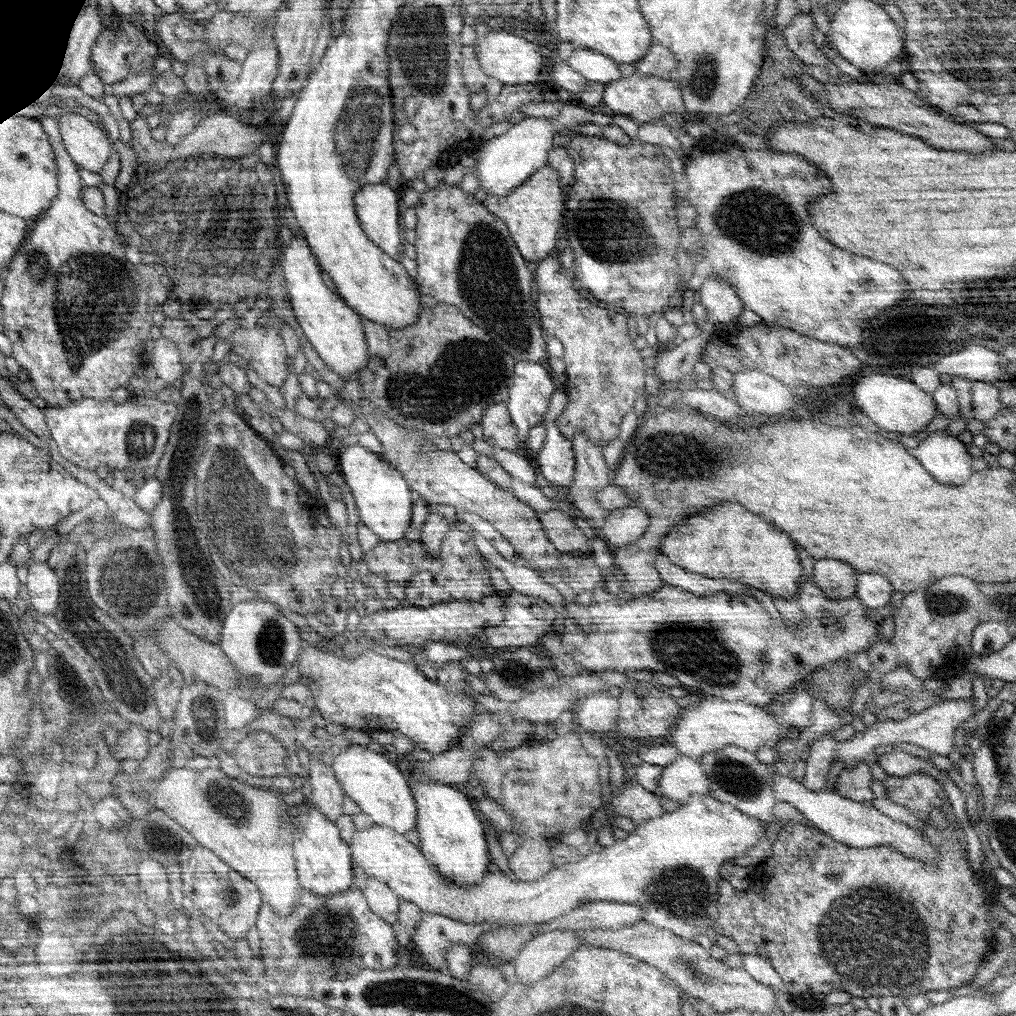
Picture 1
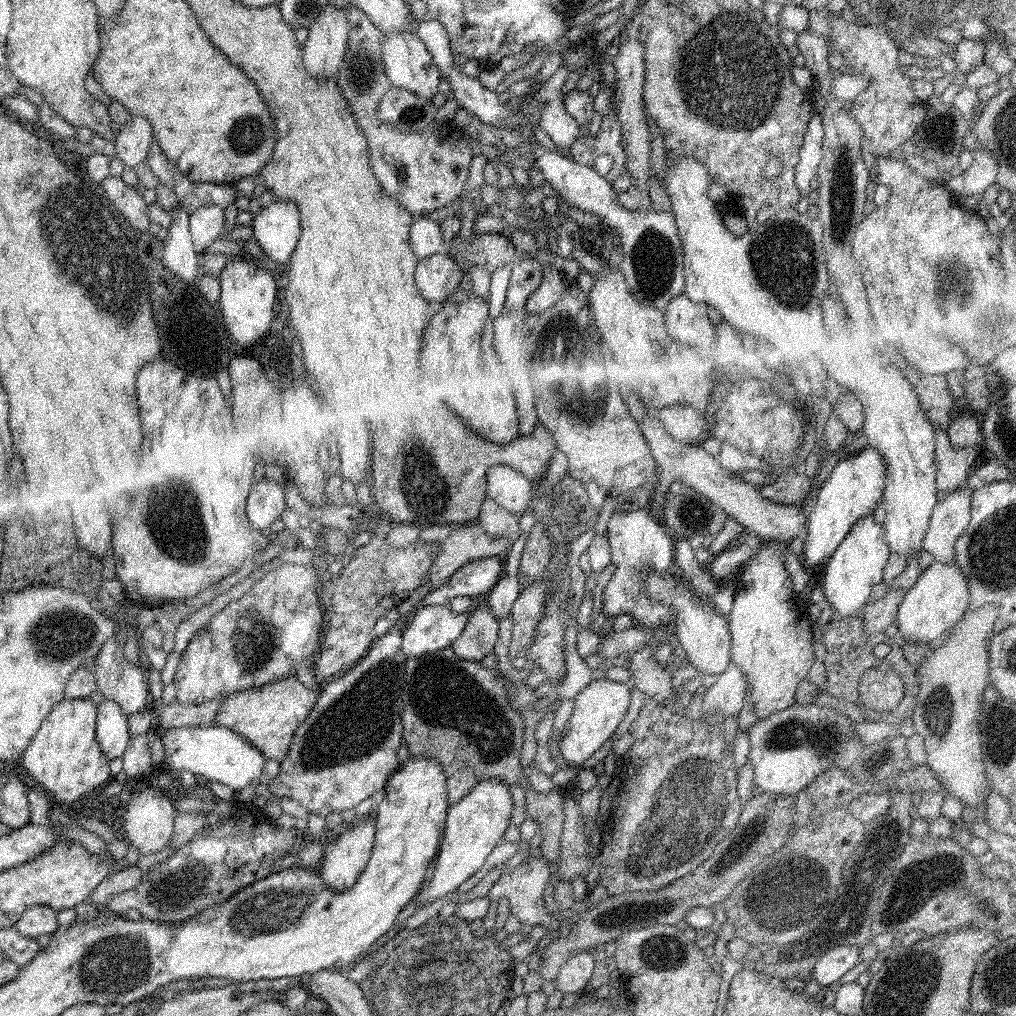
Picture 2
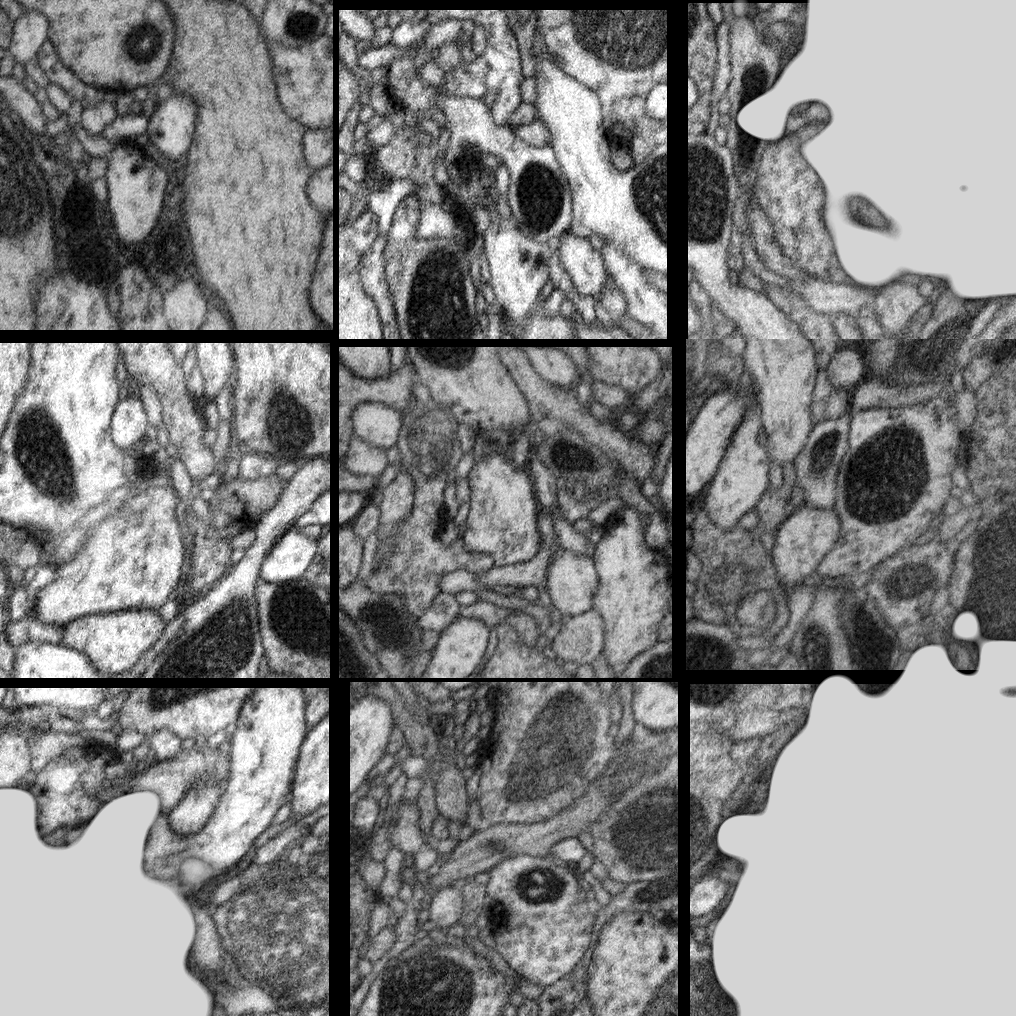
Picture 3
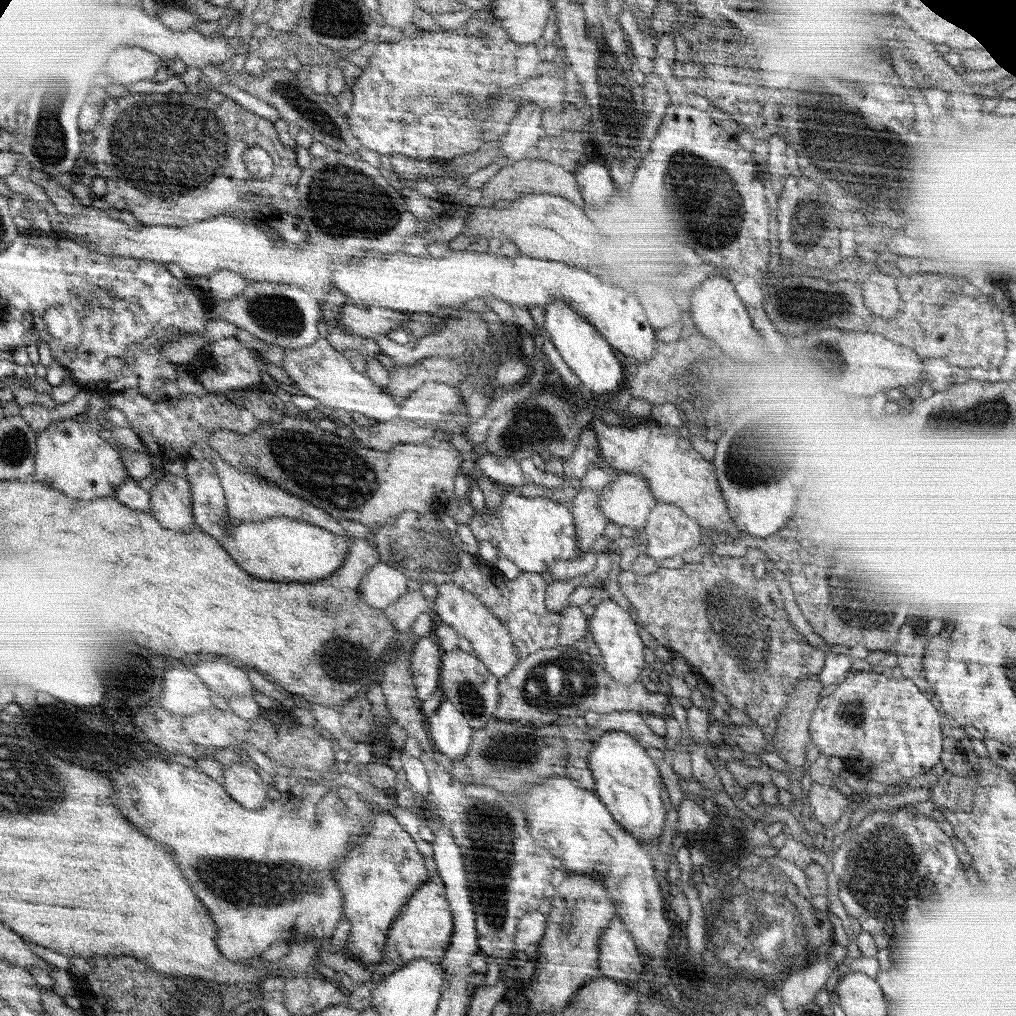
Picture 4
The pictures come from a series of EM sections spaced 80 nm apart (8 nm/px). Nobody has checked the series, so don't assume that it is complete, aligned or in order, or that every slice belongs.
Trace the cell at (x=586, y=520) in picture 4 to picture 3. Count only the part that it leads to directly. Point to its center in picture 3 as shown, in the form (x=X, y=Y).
(x=533, y=573)

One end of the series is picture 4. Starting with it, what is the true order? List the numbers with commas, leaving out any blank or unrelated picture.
4, 3, 2, 1

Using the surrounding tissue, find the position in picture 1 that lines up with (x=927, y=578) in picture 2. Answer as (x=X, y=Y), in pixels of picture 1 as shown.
(x=340, y=853)

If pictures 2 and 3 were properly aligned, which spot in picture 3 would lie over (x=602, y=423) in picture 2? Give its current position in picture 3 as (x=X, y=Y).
(x=468, y=359)

